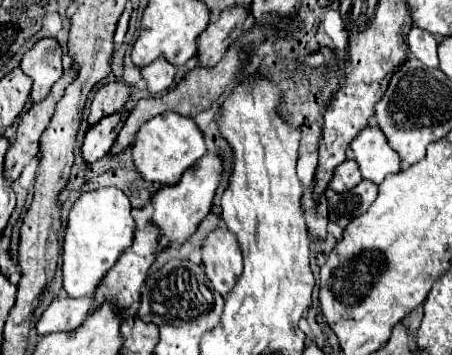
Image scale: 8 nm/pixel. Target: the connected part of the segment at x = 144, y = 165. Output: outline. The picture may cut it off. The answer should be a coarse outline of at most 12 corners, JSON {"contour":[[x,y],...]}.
{"contour":[[162,113],[136,133],[144,181],[176,185],[206,153],[194,119]]}

